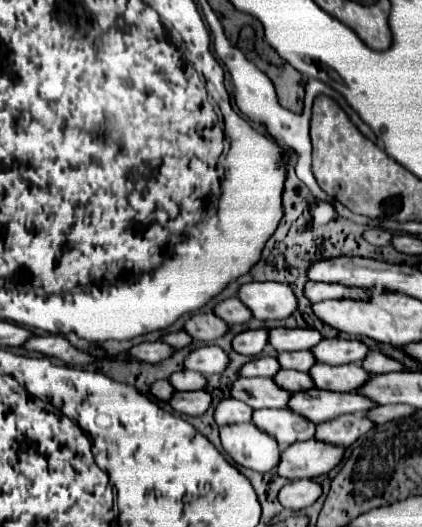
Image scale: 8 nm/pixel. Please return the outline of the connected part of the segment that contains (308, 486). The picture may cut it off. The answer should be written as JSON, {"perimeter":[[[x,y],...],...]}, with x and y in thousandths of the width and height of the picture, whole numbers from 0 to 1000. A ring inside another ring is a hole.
{"perimeter":[[[694,911],[675,918],[661,934],[661,953],[685,968],[718,968],[737,960],[756,941],[765,937],[765,926],[746,911]]]}

